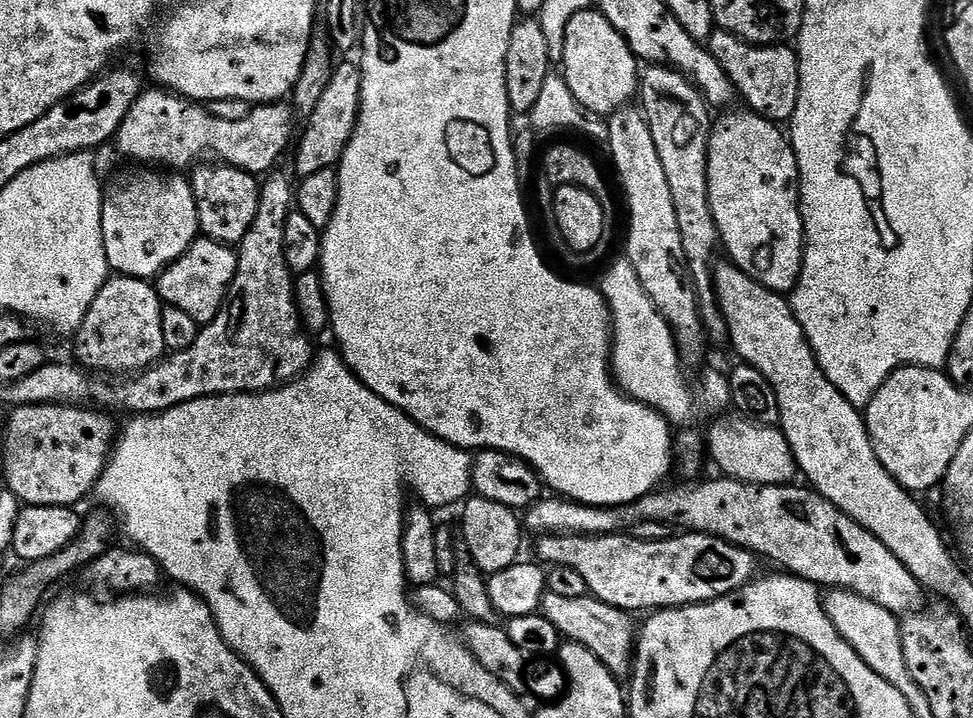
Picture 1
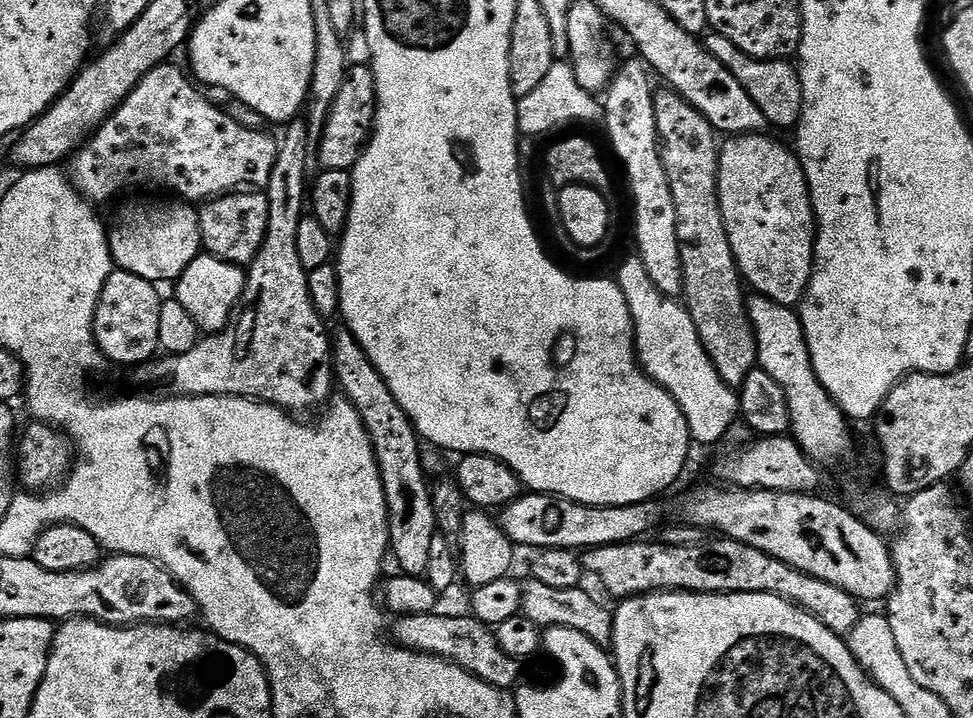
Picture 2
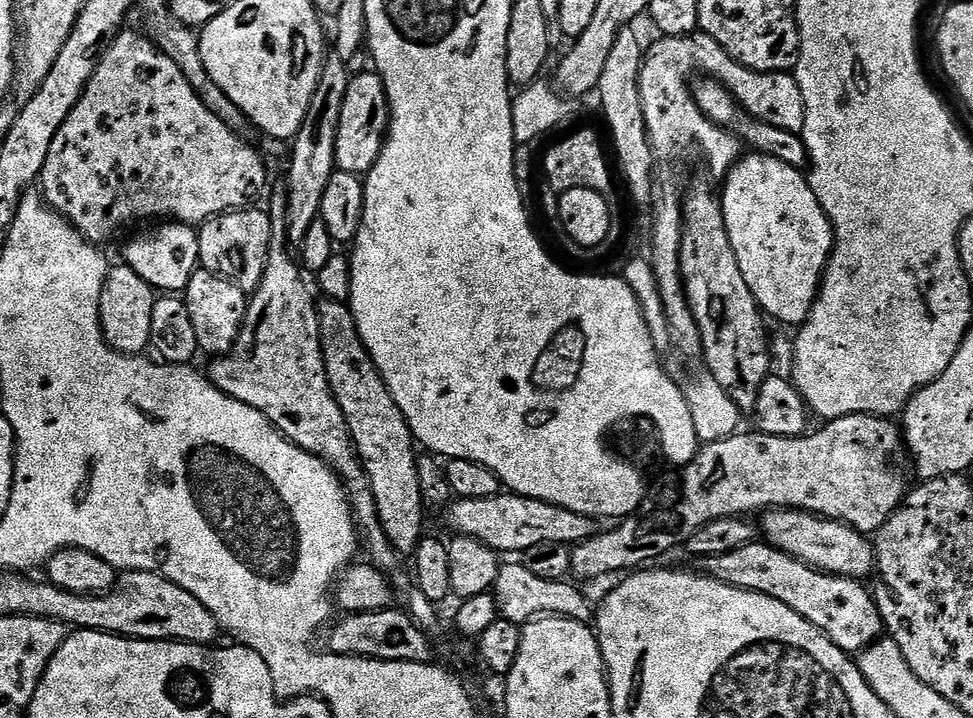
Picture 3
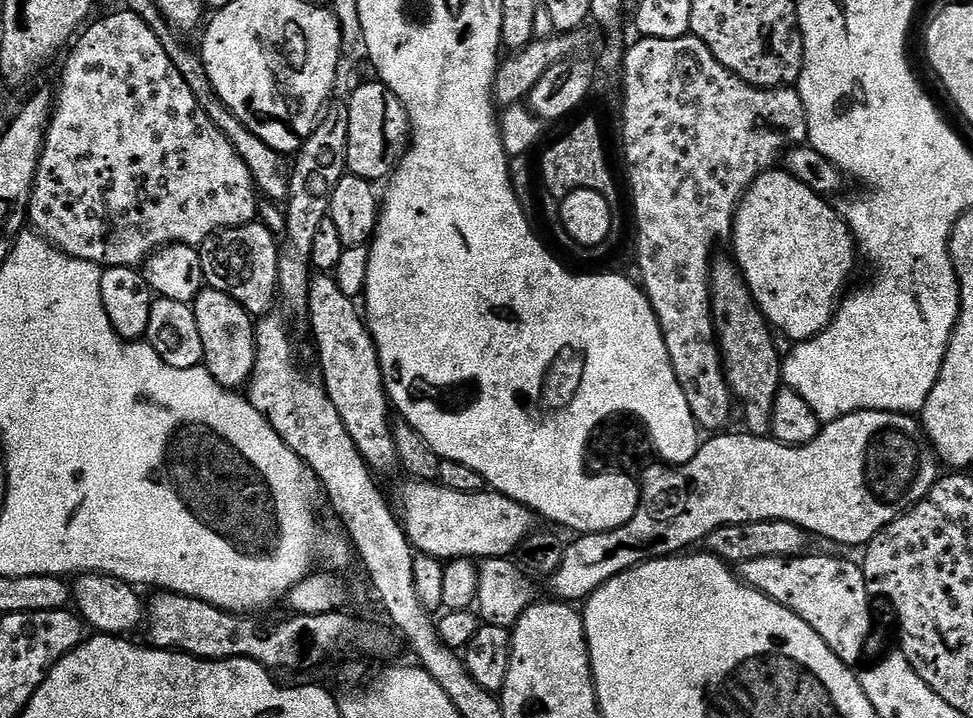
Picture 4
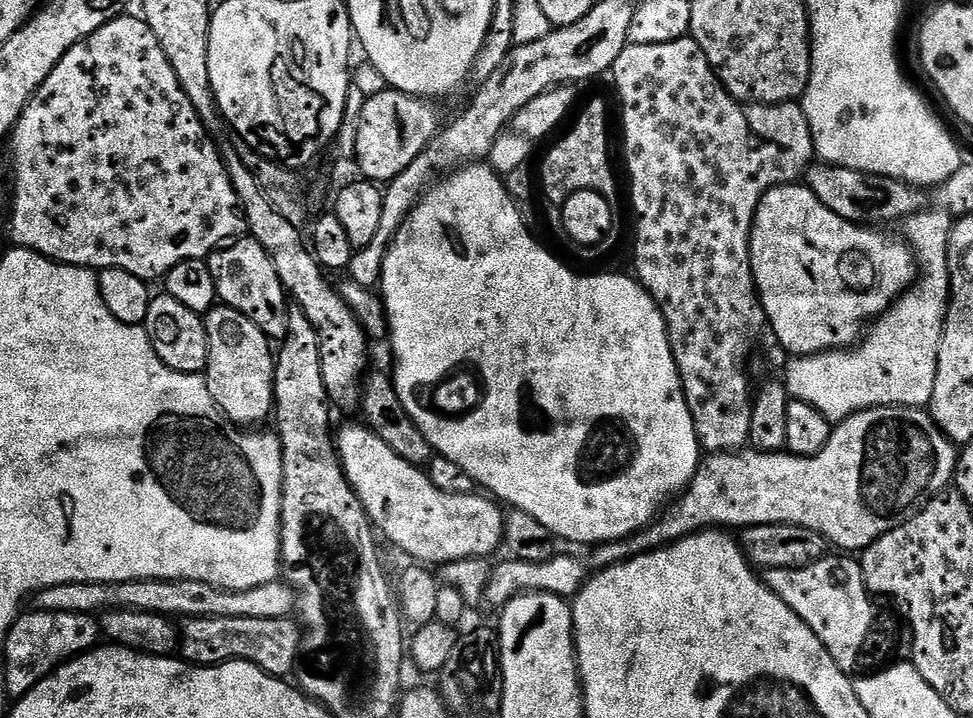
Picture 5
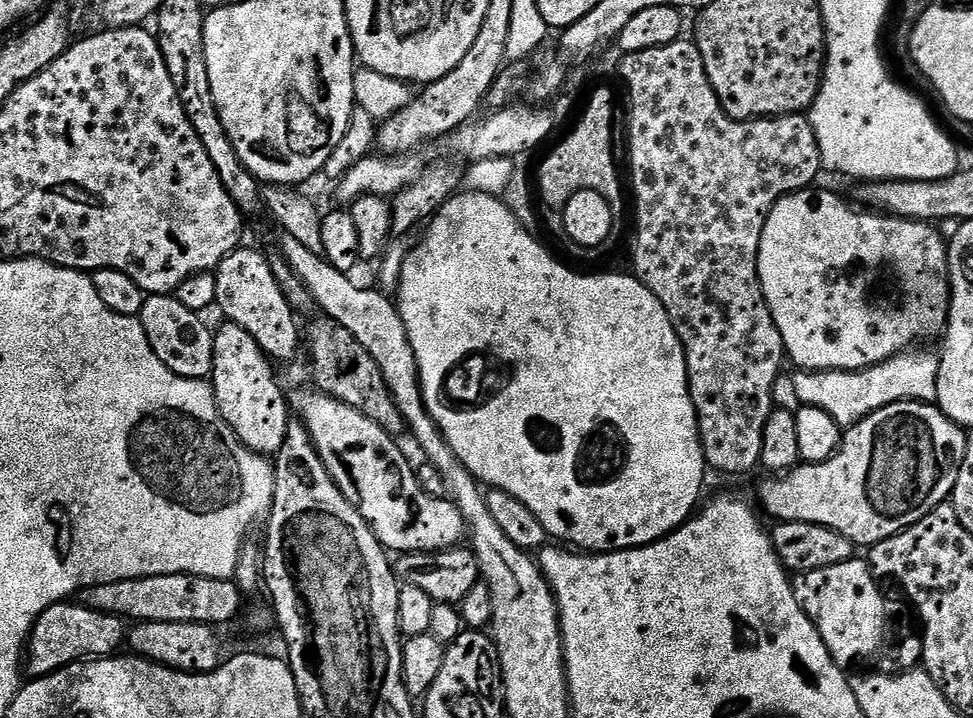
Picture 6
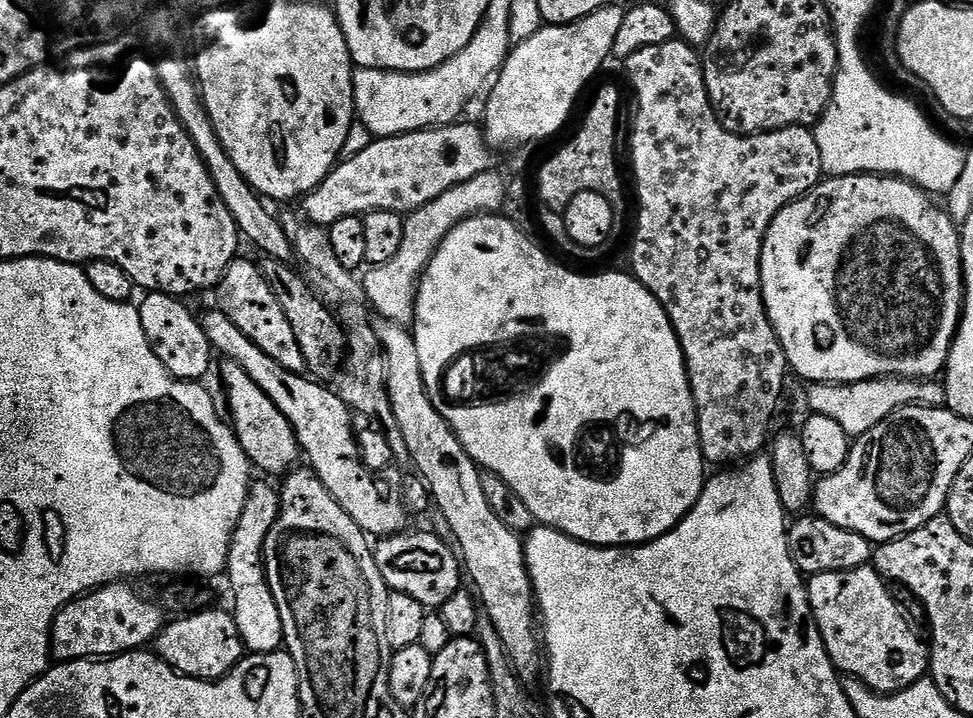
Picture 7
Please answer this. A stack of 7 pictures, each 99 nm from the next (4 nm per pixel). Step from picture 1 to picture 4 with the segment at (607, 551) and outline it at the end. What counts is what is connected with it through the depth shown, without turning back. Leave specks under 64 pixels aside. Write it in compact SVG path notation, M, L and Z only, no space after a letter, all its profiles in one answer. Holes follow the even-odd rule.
M783 556L752 558L739 565L738 575L749 588L757 588L774 602L786 606L806 622L838 654L842 663L856 666L872 632L872 604L864 569L840 556Z

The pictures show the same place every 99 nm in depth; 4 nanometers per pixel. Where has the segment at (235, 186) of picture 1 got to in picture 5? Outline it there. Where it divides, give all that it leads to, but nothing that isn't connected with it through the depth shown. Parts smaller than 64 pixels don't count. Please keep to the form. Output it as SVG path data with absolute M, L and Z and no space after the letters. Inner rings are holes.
M245 234L211 252L206 263L214 278L219 303L225 308L238 310L238 314L246 314L246 318L250 318L250 322L254 322L254 326L258 326L258 330L262 330L262 334L266 334L269 341L283 340L290 304L278 278L278 270L274 270L270 254L262 250L259 242Z

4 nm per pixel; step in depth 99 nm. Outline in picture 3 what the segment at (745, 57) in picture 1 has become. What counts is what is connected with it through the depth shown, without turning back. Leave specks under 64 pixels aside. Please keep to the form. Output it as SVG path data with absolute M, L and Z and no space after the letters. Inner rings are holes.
M695 31L690 36L665 36L656 38L651 45L647 45L644 61L640 67L638 78L638 90L642 94L642 114L646 118L646 134L652 147L653 157L664 164L676 164L679 162L685 148L692 148L697 144L700 147L700 156L708 163L708 168L719 178L727 177L727 174L742 155L742 141L740 137L729 132L727 128L706 126L700 115L700 109L695 107L690 99L690 92L684 89L684 83L688 80L691 72L702 73L705 77L720 81L725 88L732 91L740 107L750 116L766 122L775 128L790 130L791 132L803 133L806 122L806 102L802 99L802 90L798 86L795 75L792 72L755 72L746 66L742 66L714 38L710 38L705 32Z

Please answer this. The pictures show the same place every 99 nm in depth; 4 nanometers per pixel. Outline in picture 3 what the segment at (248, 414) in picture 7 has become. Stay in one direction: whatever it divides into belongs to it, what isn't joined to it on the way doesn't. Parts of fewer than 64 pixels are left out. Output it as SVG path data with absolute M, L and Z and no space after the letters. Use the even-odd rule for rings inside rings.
M197 270L190 278L182 293L190 322L194 322L196 347L201 353L209 352L209 357L219 358L228 355L240 339L240 331L248 313L249 297L234 282L221 276L215 276L203 270Z

